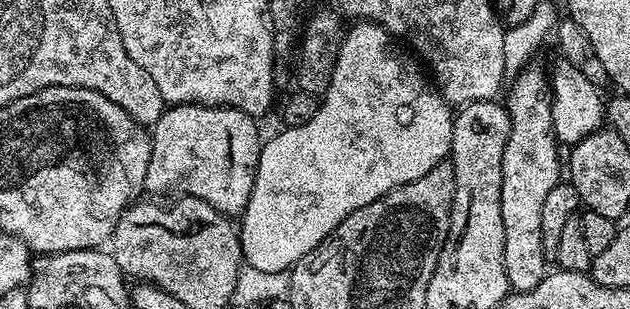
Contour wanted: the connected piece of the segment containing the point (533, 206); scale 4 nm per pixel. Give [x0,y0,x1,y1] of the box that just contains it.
[502,65,562,292]

